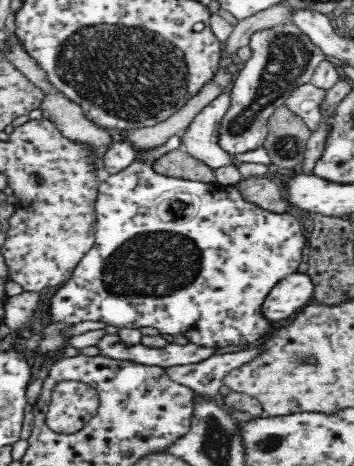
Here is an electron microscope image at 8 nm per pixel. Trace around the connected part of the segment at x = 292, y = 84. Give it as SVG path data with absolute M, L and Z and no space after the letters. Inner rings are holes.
M293 23L255 32L249 42L252 56L242 63L230 85L230 106L219 130L220 146L230 154L242 154L265 146L268 119L302 84L311 82L316 67L328 57Z

